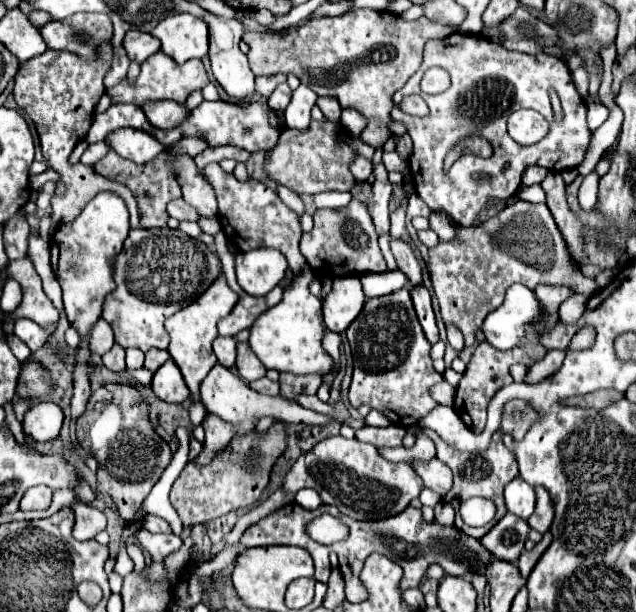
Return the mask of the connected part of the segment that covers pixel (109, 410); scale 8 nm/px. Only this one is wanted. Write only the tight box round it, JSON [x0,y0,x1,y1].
[78,384,172,522]

